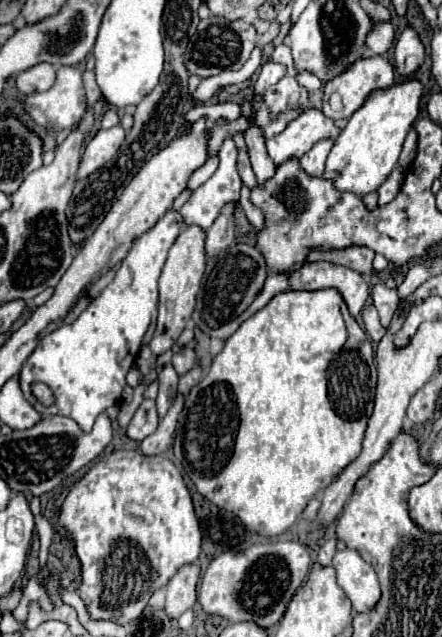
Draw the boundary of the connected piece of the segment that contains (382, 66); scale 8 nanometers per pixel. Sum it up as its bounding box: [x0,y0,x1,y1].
[324,55,394,119]

